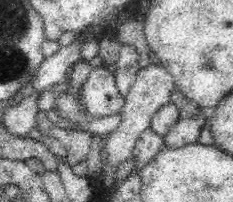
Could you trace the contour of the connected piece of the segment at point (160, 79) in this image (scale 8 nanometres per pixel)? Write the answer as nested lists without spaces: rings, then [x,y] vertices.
[[[151,63],[144,69],[138,71],[135,82],[131,85],[129,94],[124,100],[124,104],[120,112],[122,113],[122,119],[118,128],[107,135],[101,136],[103,143],[101,150],[105,155],[105,164],[108,164],[113,171],[113,174],[117,172],[118,167],[124,160],[129,160],[131,154],[133,154],[133,148],[135,148],[135,142],[139,138],[142,132],[149,129],[149,120],[151,116],[165,104],[170,103],[171,93],[175,89],[176,84],[172,74],[169,74],[168,70],[165,70],[161,64],[154,65]]]

